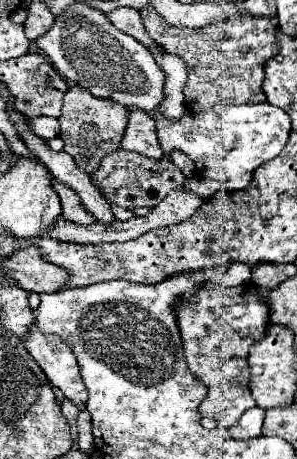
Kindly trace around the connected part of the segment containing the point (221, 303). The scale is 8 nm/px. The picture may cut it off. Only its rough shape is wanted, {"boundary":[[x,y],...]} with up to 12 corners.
{"boundary":[[249,281],[177,299],[199,415],[229,429],[255,401],[223,367],[265,337],[269,307]]}

